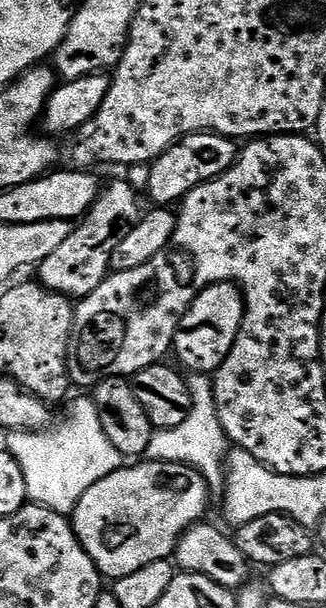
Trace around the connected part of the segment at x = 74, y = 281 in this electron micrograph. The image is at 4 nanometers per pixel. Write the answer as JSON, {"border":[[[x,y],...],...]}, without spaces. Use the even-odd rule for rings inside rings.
{"border":[[[127,181],[111,183],[102,188],[94,205],[87,210],[87,214],[72,226],[68,239],[56,251],[49,253],[45,261],[37,268],[38,282],[58,295],[66,295],[72,300],[84,299],[97,285],[107,280],[111,271],[111,254],[117,249],[117,241],[129,233],[139,223],[140,196]]]}

